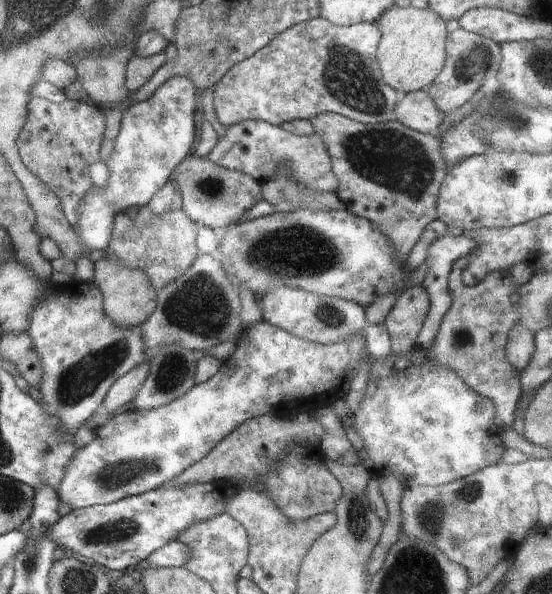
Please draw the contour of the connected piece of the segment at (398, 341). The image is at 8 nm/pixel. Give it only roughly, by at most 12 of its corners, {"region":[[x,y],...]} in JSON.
{"region":[[404,290],[384,321],[392,352],[414,347],[431,301]]}

